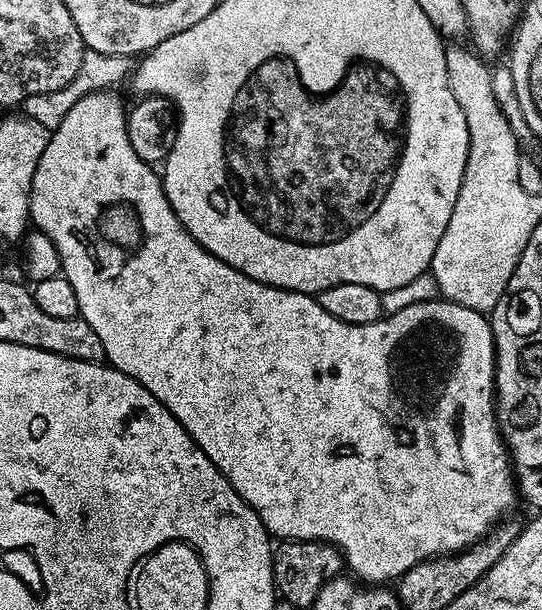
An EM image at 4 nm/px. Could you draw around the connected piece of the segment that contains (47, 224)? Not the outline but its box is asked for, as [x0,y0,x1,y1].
[30,89,517,585]

